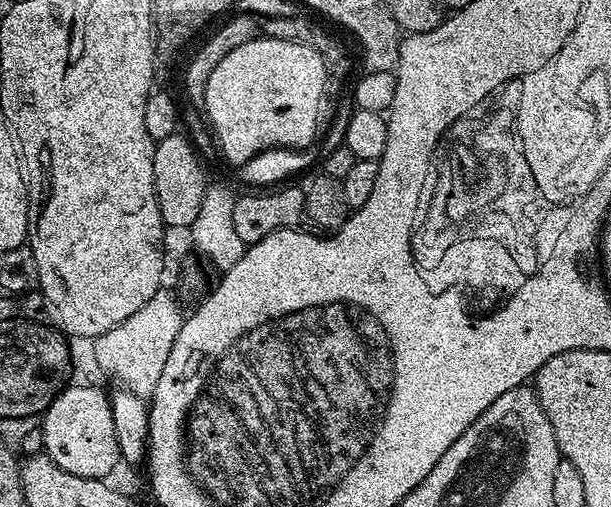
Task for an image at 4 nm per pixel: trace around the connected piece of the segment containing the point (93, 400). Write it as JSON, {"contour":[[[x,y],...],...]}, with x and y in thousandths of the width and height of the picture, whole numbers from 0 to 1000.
{"contour":[[[124,757],[103,765],[67,822],[72,892],[92,911],[92,919],[98,919],[98,927],[111,927],[111,935],[165,947],[178,941],[178,931],[196,915],[187,805],[172,771],[167,775],[160,765]]]}

